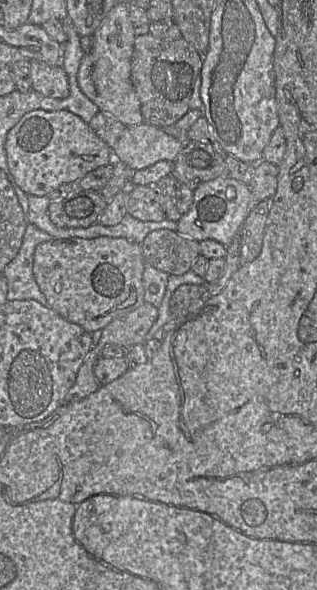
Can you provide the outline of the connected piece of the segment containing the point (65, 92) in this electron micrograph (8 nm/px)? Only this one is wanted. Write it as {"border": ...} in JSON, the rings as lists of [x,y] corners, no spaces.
{"border":[[[30,61],[32,89],[45,97],[65,99],[70,94],[69,80],[60,65],[50,66],[41,61]]]}

